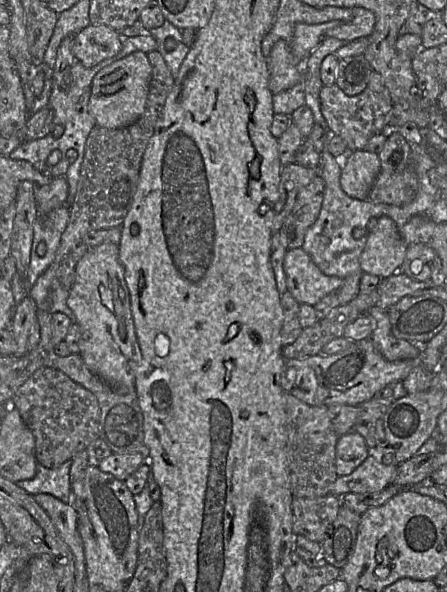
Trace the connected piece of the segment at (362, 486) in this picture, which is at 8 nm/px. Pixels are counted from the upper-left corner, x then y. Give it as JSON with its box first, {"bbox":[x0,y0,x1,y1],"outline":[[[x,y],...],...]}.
{"bbox":[330,455,398,497],"outline":[[[370,455],[349,475],[338,476],[330,494],[342,497],[348,493],[376,493],[393,483],[398,466],[384,465]]]}

